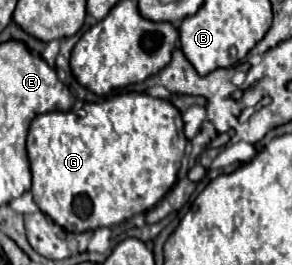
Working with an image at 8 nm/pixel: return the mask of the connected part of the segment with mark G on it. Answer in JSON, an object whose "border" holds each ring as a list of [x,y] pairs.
{"border":[[[135,91],[111,95],[101,103],[85,103],[83,115],[73,111],[37,115],[27,137],[33,199],[45,215],[71,233],[117,225],[137,213],[145,213],[165,197],[177,181],[187,147],[183,127],[181,113],[169,101]]]}

